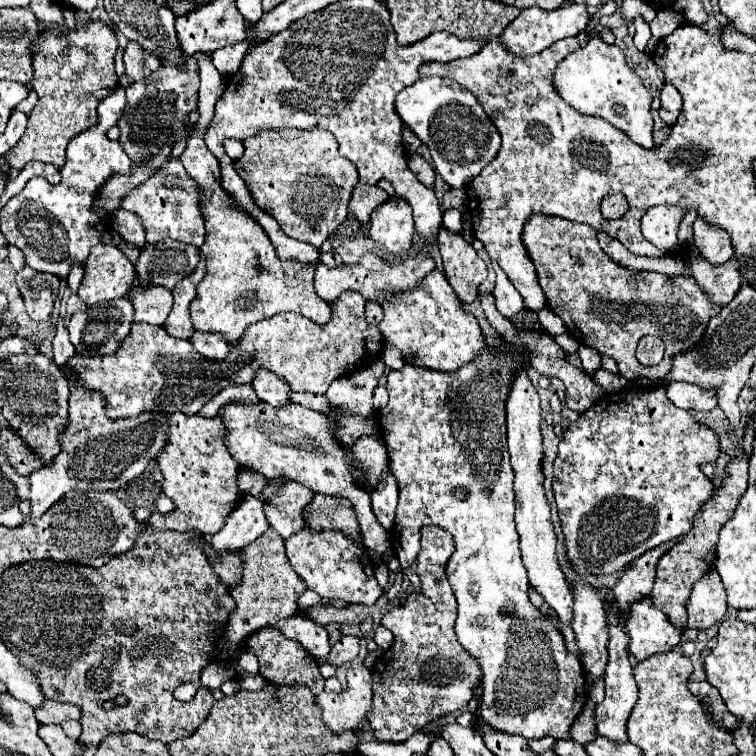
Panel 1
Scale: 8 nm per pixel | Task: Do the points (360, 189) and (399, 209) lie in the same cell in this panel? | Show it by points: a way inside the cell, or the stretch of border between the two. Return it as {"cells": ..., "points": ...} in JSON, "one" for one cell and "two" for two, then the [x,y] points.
{"cells":"two","points":[[365,228],[367,224],[370,224],[371,214],[378,207],[380,207],[380,205],[383,205],[386,201],[389,201],[389,197]]}

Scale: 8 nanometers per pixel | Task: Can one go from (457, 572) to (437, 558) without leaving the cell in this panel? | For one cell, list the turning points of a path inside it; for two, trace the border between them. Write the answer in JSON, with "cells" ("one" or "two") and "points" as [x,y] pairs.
{"cells":"two","points":[[453,536],[455,551],[449,558],[446,575],[457,600]]}

